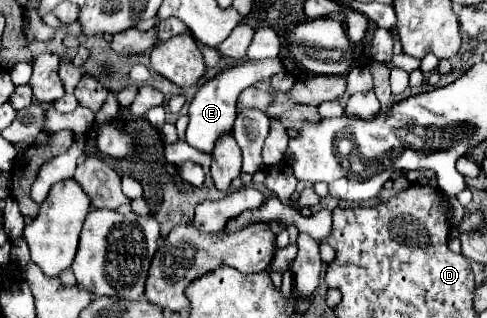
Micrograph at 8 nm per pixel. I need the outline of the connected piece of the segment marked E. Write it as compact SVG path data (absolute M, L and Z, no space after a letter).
M274 59L274 61L248 61L248 63L240 65L240 67L224 69L214 79L206 81L198 89L194 101L190 103L190 109L188 109L188 117L190 117L188 129L186 129L186 141L188 141L188 145L194 147L194 149L198 149L198 151L202 151L202 153L212 153L216 141L222 135L226 135L226 133L232 131L232 125L234 125L234 119L236 119L236 101L238 101L238 95L246 87L250 87L250 85L262 81L262 79L274 77L280 71L282 71L280 59Z

